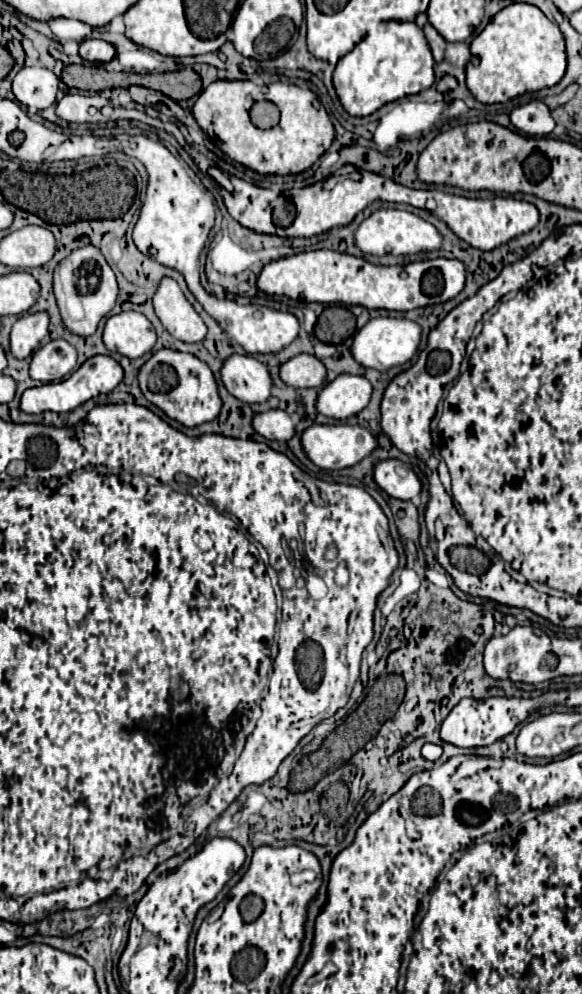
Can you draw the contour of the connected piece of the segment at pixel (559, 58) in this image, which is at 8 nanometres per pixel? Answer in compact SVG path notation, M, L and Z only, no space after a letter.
M514 3L498 11L484 27L484 31L472 39L470 51L480 59L480 63L466 65L466 87L480 103L506 103L522 93L554 87L566 71L566 47L560 29L538 7L532 7L530 3Z

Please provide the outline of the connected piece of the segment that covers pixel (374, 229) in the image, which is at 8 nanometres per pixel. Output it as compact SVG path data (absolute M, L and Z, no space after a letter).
M380 209L372 213L368 219L362 221L362 225L356 231L356 245L360 251L370 255L414 255L420 251L438 251L444 243L444 237L438 233L438 229L420 219L414 213L400 211L400 209Z

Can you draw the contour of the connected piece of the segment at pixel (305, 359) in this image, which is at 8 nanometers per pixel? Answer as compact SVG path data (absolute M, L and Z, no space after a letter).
M296 355L294 359L286 361L280 367L282 381L294 389L308 389L308 387L324 387L326 383L326 367L314 355Z

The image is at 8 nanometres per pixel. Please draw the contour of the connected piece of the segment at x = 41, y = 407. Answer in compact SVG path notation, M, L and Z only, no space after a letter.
M96 355L90 357L88 361L84 361L84 365L72 373L68 379L60 381L60 383L48 383L48 385L40 385L34 389L26 389L22 393L20 399L20 407L26 413L44 413L44 411L54 411L54 413L68 413L74 411L76 407L80 407L82 403L86 403L92 397L98 397L100 393L110 393L120 381L124 379L124 371L120 367L118 361L114 361L110 355Z

